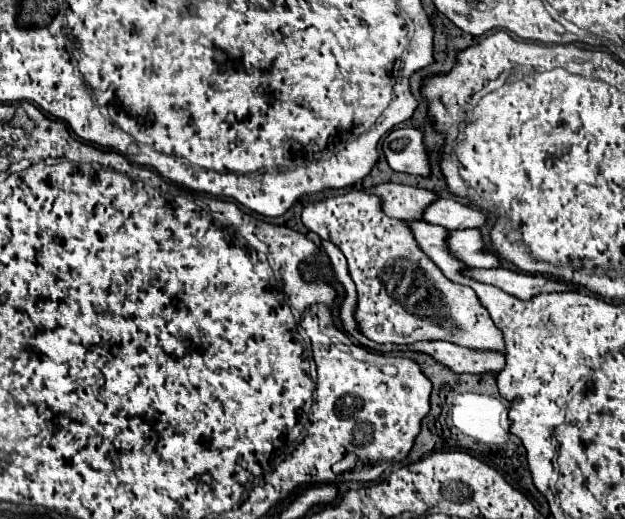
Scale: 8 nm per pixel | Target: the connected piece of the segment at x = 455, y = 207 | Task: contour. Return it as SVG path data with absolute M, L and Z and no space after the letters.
M435 200L435 204L425 210L425 222L443 226L447 230L481 228L487 222L487 214L457 200Z

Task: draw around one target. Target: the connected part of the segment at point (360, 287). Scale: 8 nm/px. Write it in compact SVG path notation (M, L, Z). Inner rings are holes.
M363 190L329 196L303 206L301 222L333 242L347 258L357 288L355 322L361 334L377 344L415 344L421 340L447 340L471 350L505 352L503 334L481 308L477 294L451 282L419 248L407 222L381 212L381 200Z

